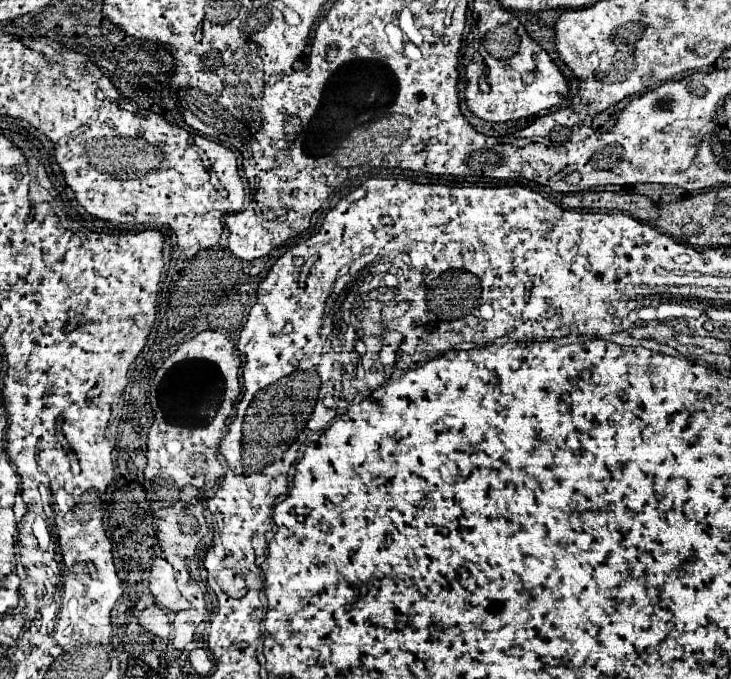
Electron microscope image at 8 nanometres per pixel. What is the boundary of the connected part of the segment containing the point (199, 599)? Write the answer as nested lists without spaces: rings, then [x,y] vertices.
[[[191,581],[191,603],[193,607],[187,611],[179,611],[175,615],[175,635],[173,635],[173,647],[185,649],[185,645],[193,639],[195,629],[201,621],[207,617],[207,603],[205,603],[205,589],[201,581]]]

